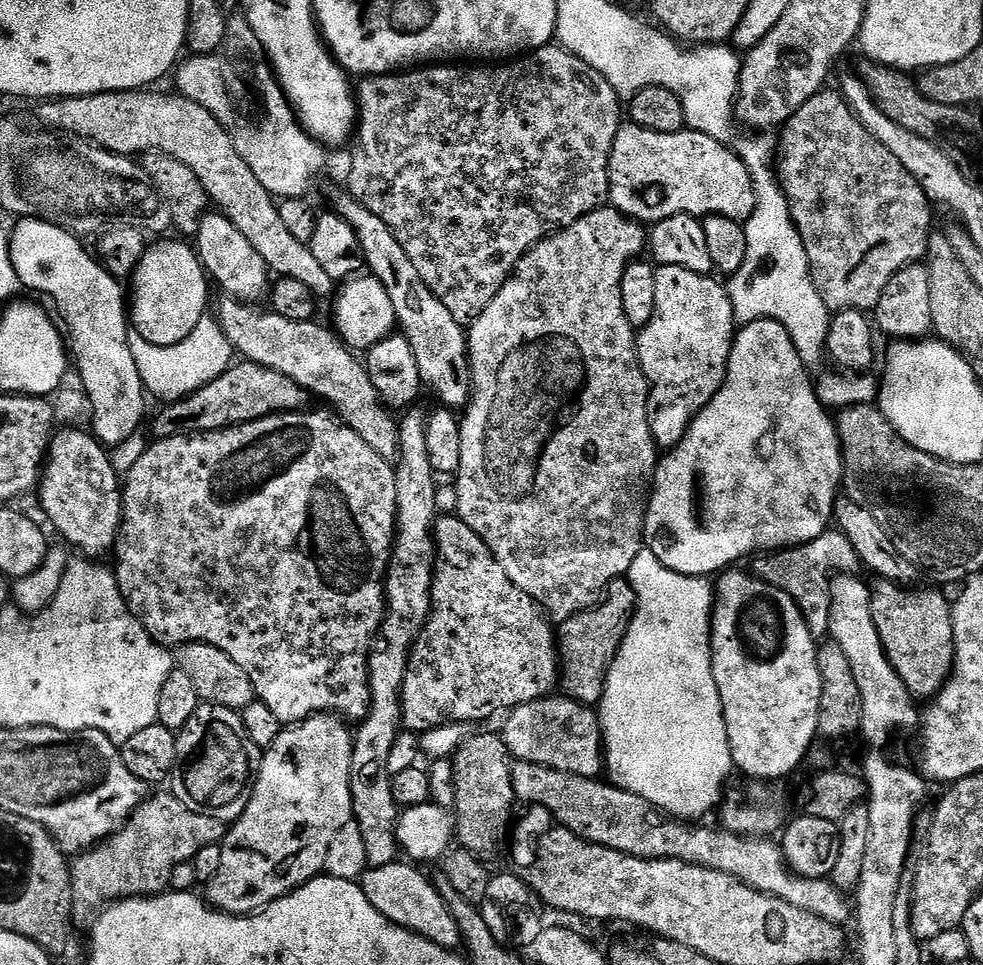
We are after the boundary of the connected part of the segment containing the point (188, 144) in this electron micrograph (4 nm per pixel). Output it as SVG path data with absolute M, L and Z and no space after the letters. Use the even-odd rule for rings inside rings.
M156 90L103 92L93 96L46 100L37 107L40 109L36 116L45 129L80 136L106 150L117 152L119 156L132 158L137 155L135 152L160 152L185 163L197 175L209 201L217 204L223 216L238 226L246 242L262 254L269 270L277 277L295 278L305 283L318 298L331 297L334 282L330 274L322 270L307 243L290 234L289 227L282 222L277 198L262 186L250 166L242 160L242 155L235 149L233 133L197 102L179 94L167 96L164 92L152 91Z

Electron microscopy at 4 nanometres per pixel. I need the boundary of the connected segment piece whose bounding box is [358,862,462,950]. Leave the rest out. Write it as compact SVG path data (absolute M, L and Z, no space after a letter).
M404 863L369 868L358 881L360 887L364 889L366 898L370 898L374 910L378 910L390 922L408 928L443 948L459 949L462 941L458 922L454 922L454 914L450 914L435 883L431 879L427 880L418 869Z

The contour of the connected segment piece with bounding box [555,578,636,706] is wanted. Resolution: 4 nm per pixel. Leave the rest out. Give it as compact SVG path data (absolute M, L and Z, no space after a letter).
M627 579L610 582L598 604L559 621L555 633L555 645L559 659L559 687L570 700L589 706L599 705L603 697L604 684L611 664L622 646L626 630L636 610L636 596Z

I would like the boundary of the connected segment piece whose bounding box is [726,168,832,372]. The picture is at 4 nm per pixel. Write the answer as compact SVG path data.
M775 169L749 170L755 186L756 206L754 214L744 224L746 258L726 284L734 318L742 326L758 320L782 322L794 338L804 367L815 372L824 360L826 362L832 312L812 282L805 244L792 220L789 202Z

